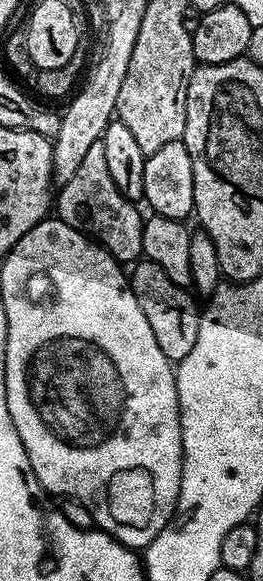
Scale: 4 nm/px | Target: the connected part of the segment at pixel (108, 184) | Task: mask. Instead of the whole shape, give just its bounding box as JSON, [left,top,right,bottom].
[57,141,145,265]

